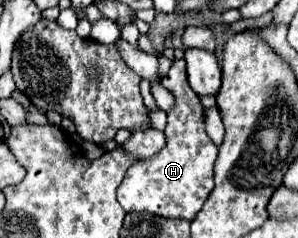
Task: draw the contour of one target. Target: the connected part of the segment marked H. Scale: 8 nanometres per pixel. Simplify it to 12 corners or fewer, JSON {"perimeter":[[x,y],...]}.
{"perimeter":[[183,59],[165,147],[117,189],[127,213],[191,221],[213,191],[219,149]]}

